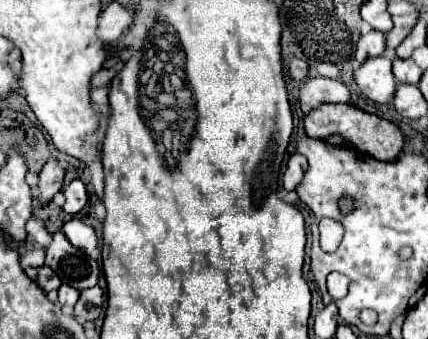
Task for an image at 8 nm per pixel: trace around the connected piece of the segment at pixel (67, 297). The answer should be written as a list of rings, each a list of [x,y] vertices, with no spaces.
[[[62,285],[58,289],[58,293],[60,293],[60,305],[62,307],[74,307],[76,301],[78,301],[78,297],[80,297],[80,291],[74,289],[74,287],[70,287],[70,285]]]

